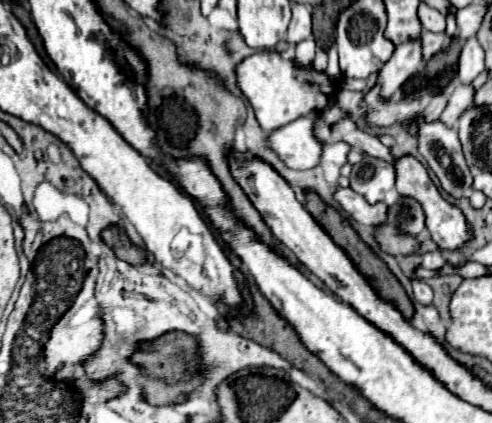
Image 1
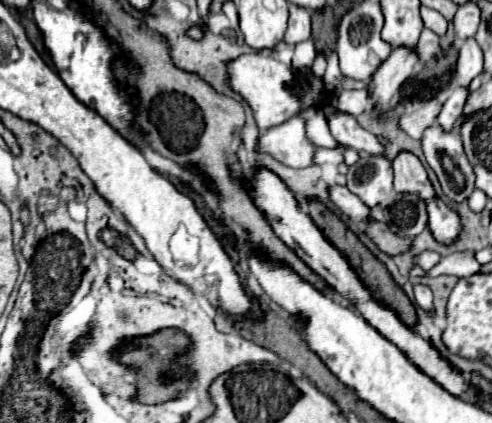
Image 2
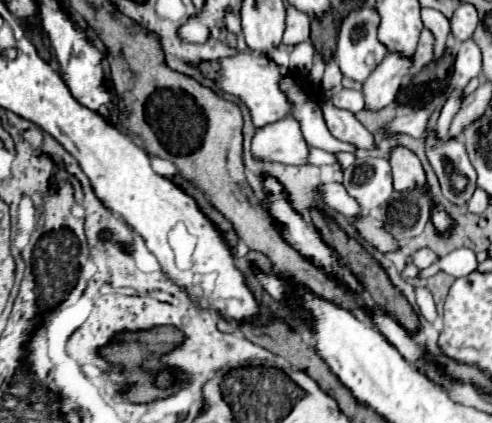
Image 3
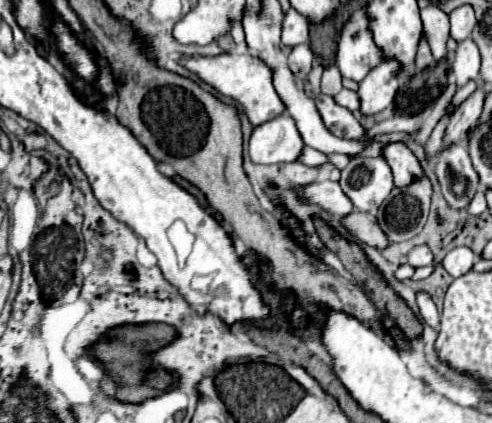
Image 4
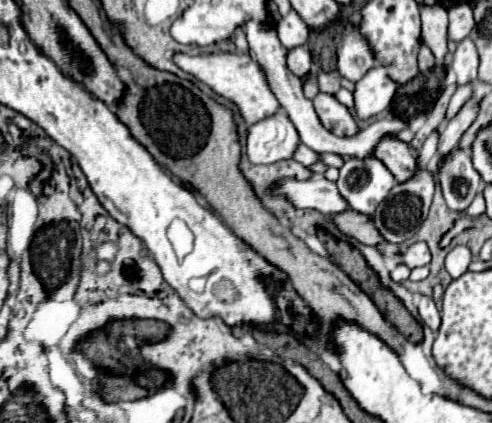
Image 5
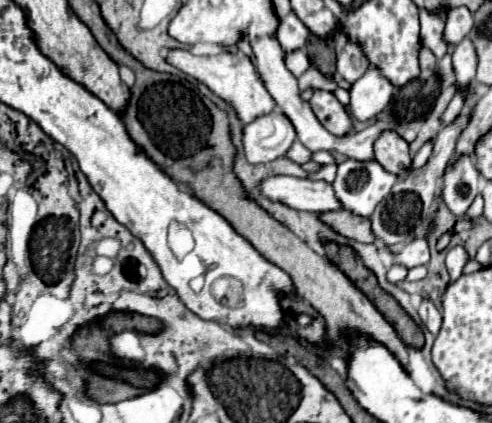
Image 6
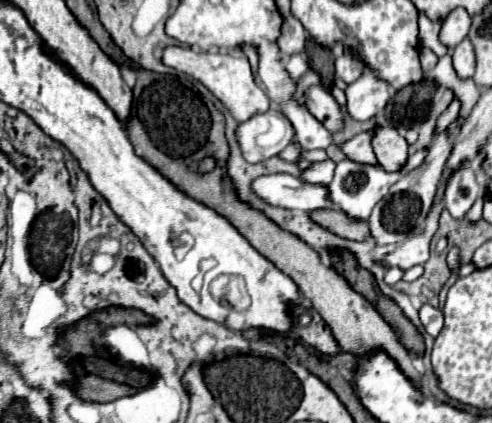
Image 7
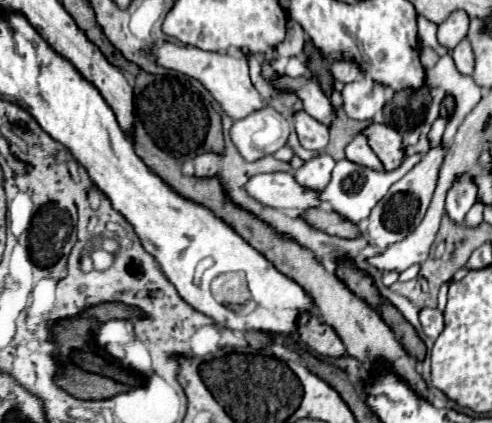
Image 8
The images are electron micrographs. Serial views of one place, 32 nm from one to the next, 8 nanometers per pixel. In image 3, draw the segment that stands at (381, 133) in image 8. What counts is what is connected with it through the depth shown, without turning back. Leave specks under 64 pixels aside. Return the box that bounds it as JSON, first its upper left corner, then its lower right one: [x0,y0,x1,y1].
[390,146,426,190]

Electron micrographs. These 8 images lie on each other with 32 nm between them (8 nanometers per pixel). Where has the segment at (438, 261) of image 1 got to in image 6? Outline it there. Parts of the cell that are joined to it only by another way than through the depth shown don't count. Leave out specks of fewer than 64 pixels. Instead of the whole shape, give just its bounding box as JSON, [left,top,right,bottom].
[394,238,430,268]

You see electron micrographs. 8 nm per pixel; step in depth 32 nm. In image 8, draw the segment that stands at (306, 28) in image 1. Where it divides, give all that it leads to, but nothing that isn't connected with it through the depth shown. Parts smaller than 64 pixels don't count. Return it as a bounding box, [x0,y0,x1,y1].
[276,20,304,56]

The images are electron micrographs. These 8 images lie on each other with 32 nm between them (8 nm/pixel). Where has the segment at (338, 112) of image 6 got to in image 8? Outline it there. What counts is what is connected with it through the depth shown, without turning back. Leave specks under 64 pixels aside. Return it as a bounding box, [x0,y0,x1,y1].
[270,74,334,126]

